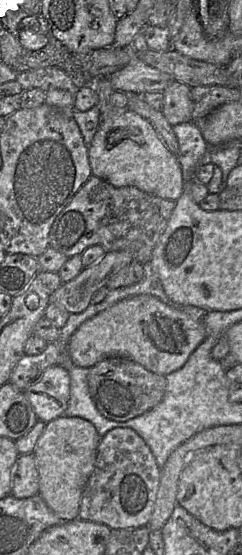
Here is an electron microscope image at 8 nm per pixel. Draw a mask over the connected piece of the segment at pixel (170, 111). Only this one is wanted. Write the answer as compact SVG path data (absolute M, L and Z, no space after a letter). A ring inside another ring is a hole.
M173 80L162 93L161 112L170 125L173 126L191 120L193 101L188 85Z

